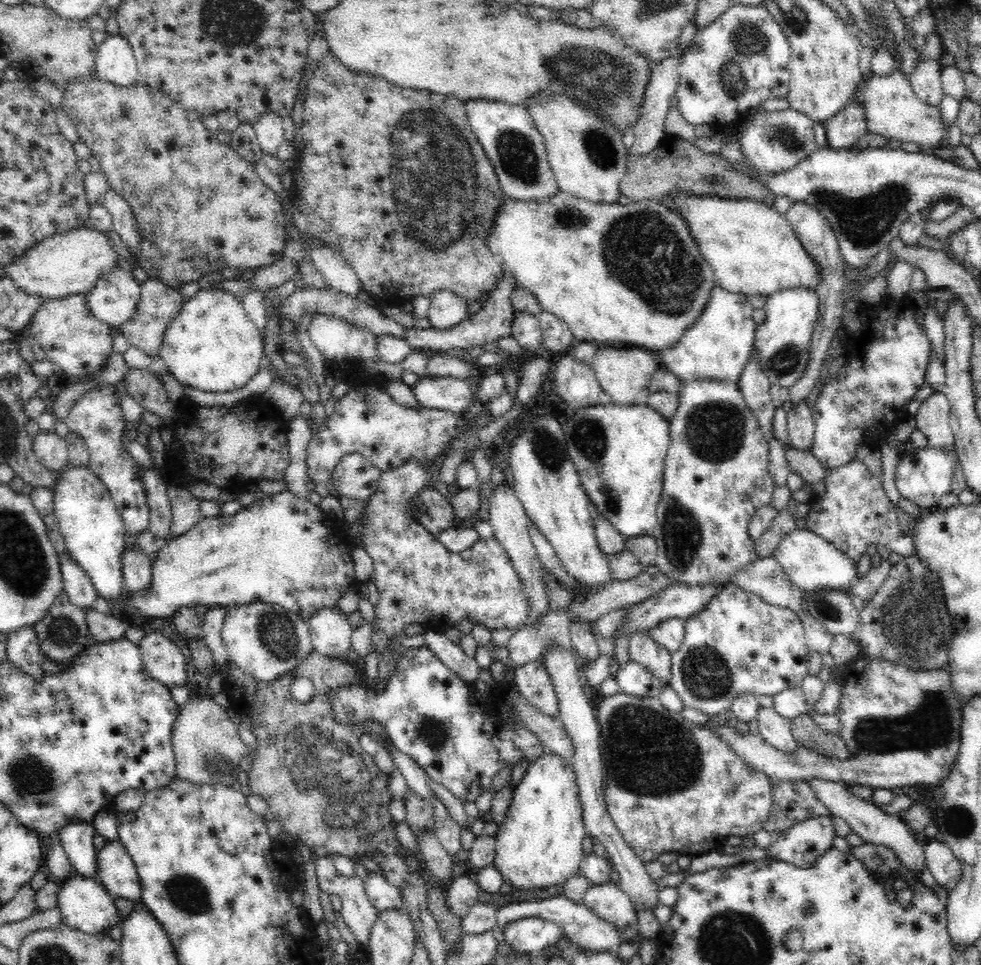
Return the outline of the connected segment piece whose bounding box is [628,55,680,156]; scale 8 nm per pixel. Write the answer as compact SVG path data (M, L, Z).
M674 55L664 58L662 62L651 66L649 79L642 96L642 104L639 107L638 118L633 128L635 140L629 153L636 156L642 156L652 152L660 144L664 144L664 138L667 136L665 132L665 118L669 108L671 107L671 98L678 92L677 79L677 57Z

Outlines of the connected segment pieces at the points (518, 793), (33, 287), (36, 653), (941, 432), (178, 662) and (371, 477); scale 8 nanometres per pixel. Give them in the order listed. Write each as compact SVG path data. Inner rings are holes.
M547 752L529 763L523 778L513 790L512 800L506 818L497 833L494 866L504 877L504 882L514 889L544 888L560 886L568 878L580 872L580 863L584 856L582 840L587 837L583 823L583 804L580 800L576 773L570 761L560 755Z
M87 227L50 236L35 244L11 263L2 266L2 276L7 276L20 290L44 299L63 299L84 295L94 288L103 272L118 266L118 253L110 245L108 232Z
M32 625L7 634L6 654L7 660L18 666L28 676L38 681L44 676L40 662L46 656L40 652L38 637Z
M936 390L920 402L915 421L917 428L927 437L928 447L956 452L950 403L944 393Z
M151 630L137 645L142 662L152 678L168 688L186 686L186 658L174 641L158 631Z
M348 454L336 464L332 484L341 496L367 502L378 490L382 474L362 454Z

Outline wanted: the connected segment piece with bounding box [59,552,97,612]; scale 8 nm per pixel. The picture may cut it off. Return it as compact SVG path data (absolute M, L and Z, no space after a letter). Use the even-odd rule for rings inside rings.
M66 552L59 555L60 571L64 580L63 592L69 596L74 605L84 612L94 609L94 600L97 590L86 572Z

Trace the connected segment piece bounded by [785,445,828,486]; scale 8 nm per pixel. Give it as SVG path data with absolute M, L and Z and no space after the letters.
M790 445L786 448L785 454L790 471L802 477L806 484L810 486L818 482L826 484L828 469L815 458L811 451L805 452Z

